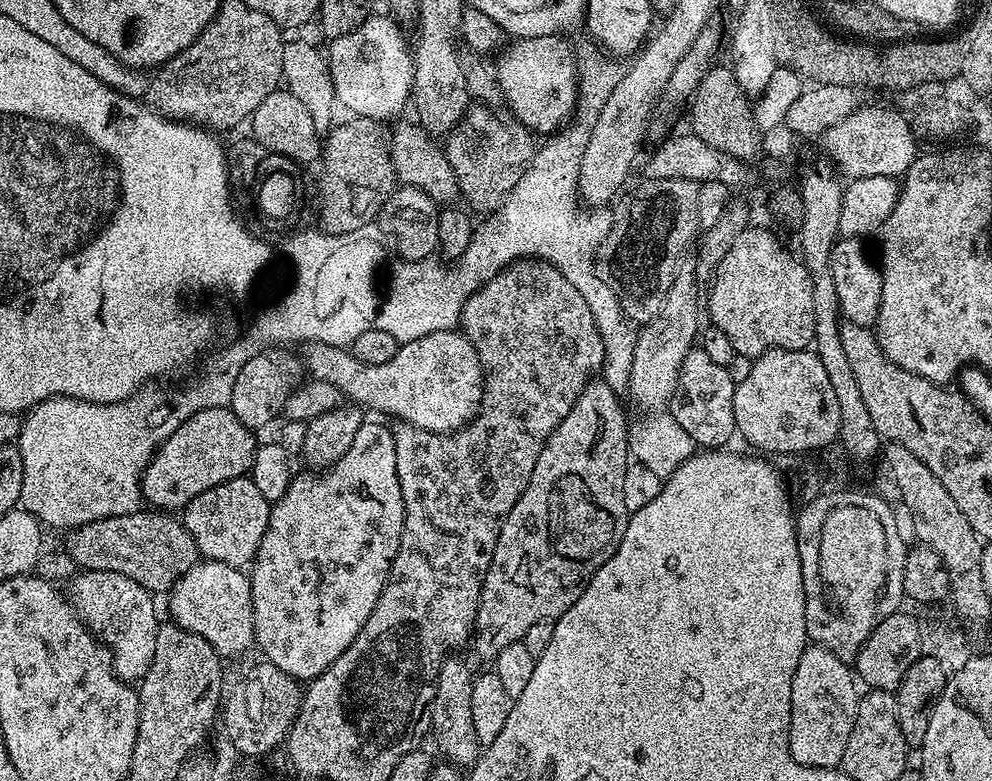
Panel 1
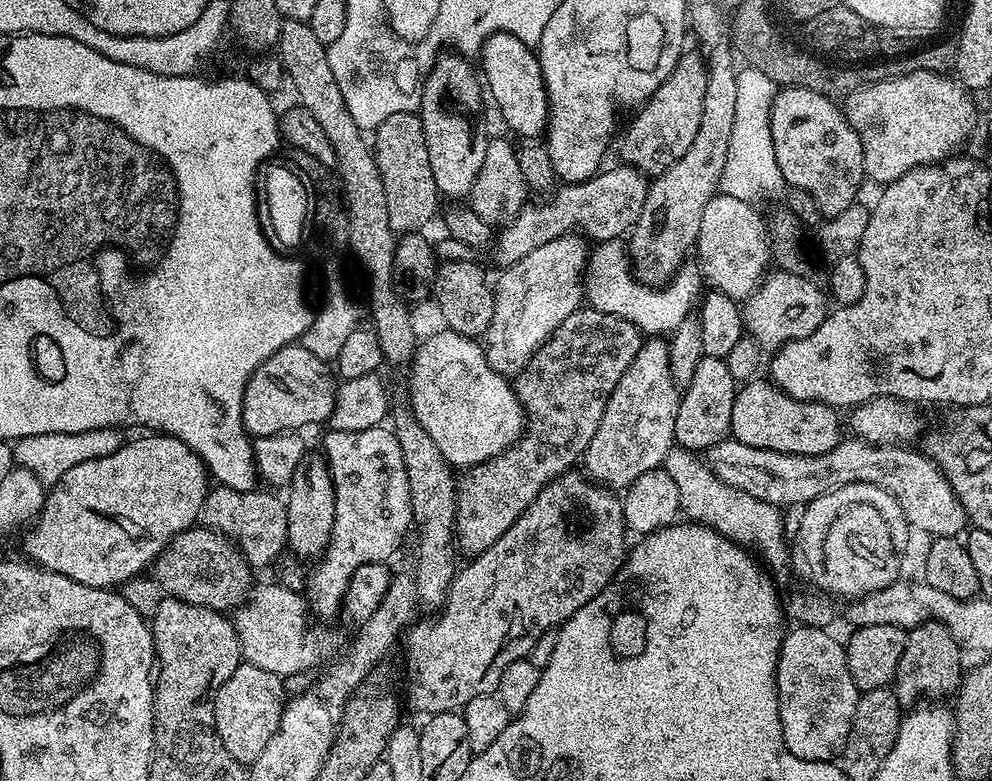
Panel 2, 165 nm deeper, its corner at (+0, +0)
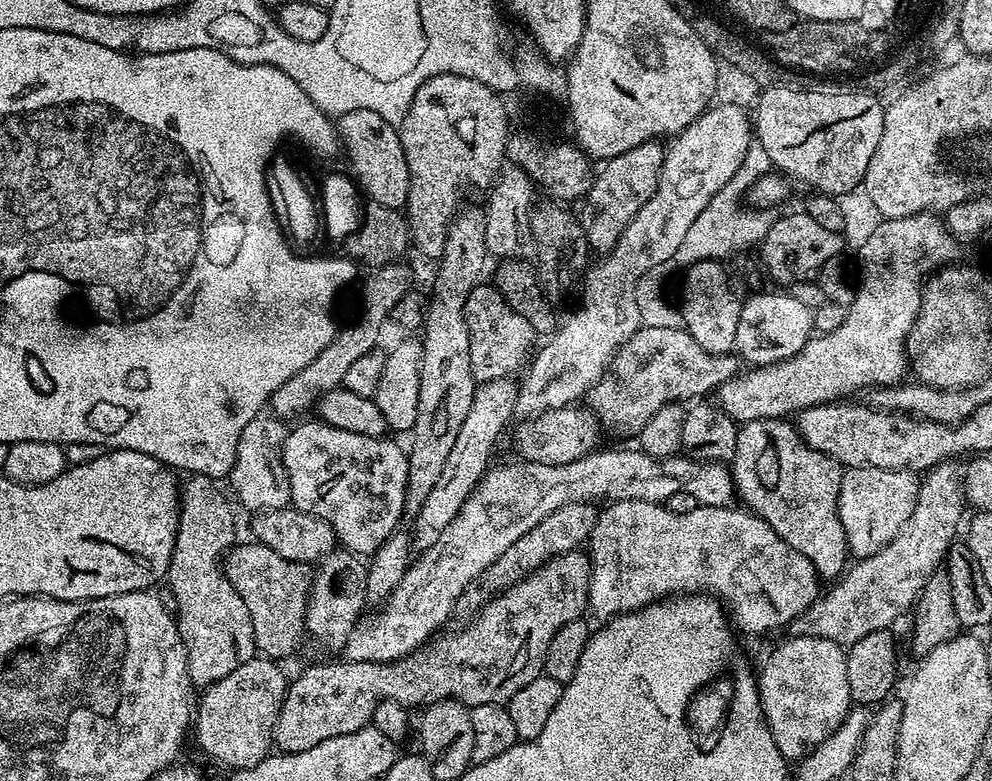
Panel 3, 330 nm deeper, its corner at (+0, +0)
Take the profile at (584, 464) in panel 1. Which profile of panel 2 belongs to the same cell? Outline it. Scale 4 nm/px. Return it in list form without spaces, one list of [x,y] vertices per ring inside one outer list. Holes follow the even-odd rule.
[[[569,470],[563,472],[560,476],[554,477],[536,495],[531,506],[513,522],[510,530],[506,530],[506,534],[502,534],[502,538],[498,538],[498,542],[494,542],[494,546],[490,546],[478,556],[471,557],[467,561],[469,564],[464,569],[461,567],[455,573],[452,585],[449,586],[448,597],[446,597],[443,607],[436,614],[440,616],[434,617],[433,620],[417,619],[403,633],[404,672],[408,675],[409,702],[418,711],[424,712],[423,714],[435,714],[437,712],[462,710],[466,706],[466,702],[470,702],[470,698],[479,698],[482,694],[495,693],[502,682],[502,673],[506,671],[506,666],[510,666],[510,662],[518,662],[525,659],[531,653],[534,642],[538,642],[538,638],[542,638],[542,634],[546,634],[546,630],[550,630],[551,628],[559,629],[561,624],[565,624],[574,613],[582,610],[582,606],[586,606],[586,602],[590,602],[590,598],[597,596],[615,578],[616,571],[624,564],[624,557],[626,555],[624,536],[626,537],[624,506],[621,497],[615,491],[585,478],[576,470]]]

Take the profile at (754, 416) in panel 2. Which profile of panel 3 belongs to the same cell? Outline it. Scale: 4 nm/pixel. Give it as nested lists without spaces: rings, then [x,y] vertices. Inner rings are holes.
[[[787,419],[755,420],[737,427],[730,471],[736,495],[744,499],[743,507],[765,520],[798,554],[806,554],[817,576],[836,578],[845,571],[850,553],[838,514],[838,490],[845,469],[838,461],[808,447]]]

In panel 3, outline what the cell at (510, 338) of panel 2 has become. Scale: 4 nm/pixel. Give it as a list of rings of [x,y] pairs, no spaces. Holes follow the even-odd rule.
[[[512,378],[485,380],[477,387],[474,402],[470,402],[470,414],[466,414],[466,422],[462,422],[458,439],[446,457],[446,466],[442,466],[442,476],[438,482],[434,482],[434,490],[430,490],[426,502],[422,502],[422,510],[411,517],[410,544],[413,549],[423,550],[434,546],[434,542],[438,542],[438,537],[446,531],[446,526],[454,522],[454,514],[462,510],[462,502],[470,498],[477,482],[493,463],[492,451],[496,448],[496,439],[507,426],[508,419],[513,419],[519,393],[517,381]]]

